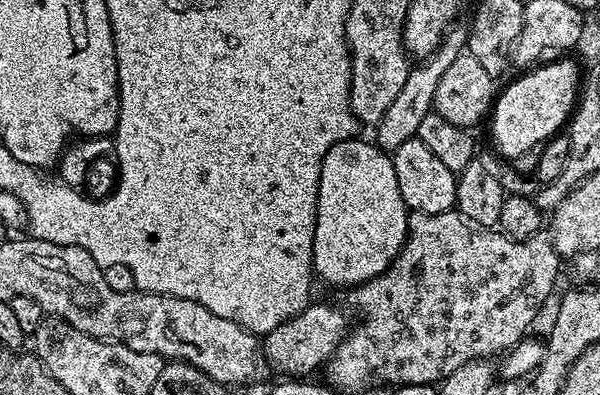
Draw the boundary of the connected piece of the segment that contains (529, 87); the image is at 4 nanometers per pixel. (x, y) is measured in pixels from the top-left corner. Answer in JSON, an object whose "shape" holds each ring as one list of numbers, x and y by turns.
{"shape":[[573,58,553,60,550,64,534,67,521,74,514,84,507,85,502,92,500,89,488,124,493,135,492,147,502,157,514,158,524,152,532,153,550,136,558,135,566,127,579,99,579,72,577,76,577,64,569,59]]}

